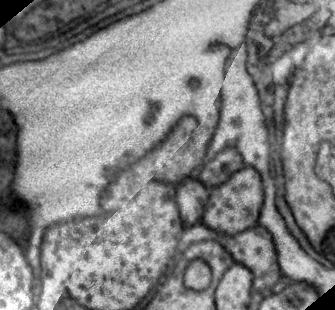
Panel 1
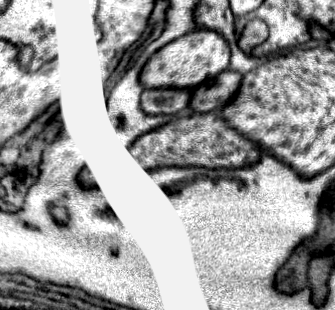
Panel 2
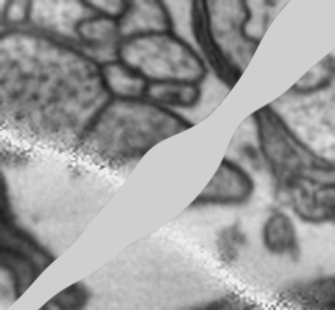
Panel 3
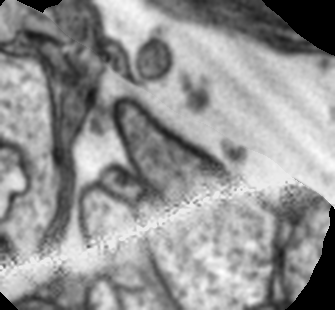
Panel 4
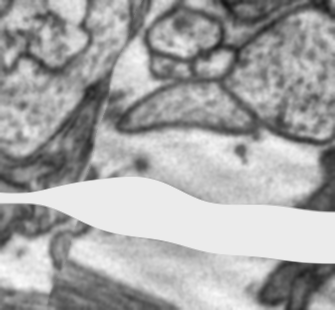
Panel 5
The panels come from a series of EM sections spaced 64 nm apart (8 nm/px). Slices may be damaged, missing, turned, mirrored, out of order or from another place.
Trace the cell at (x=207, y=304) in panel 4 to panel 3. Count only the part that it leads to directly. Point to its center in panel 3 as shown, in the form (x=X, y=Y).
(x=35, y=96)

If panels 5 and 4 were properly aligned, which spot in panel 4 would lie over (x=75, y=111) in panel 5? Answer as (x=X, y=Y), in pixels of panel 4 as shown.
(x=55, y=129)

